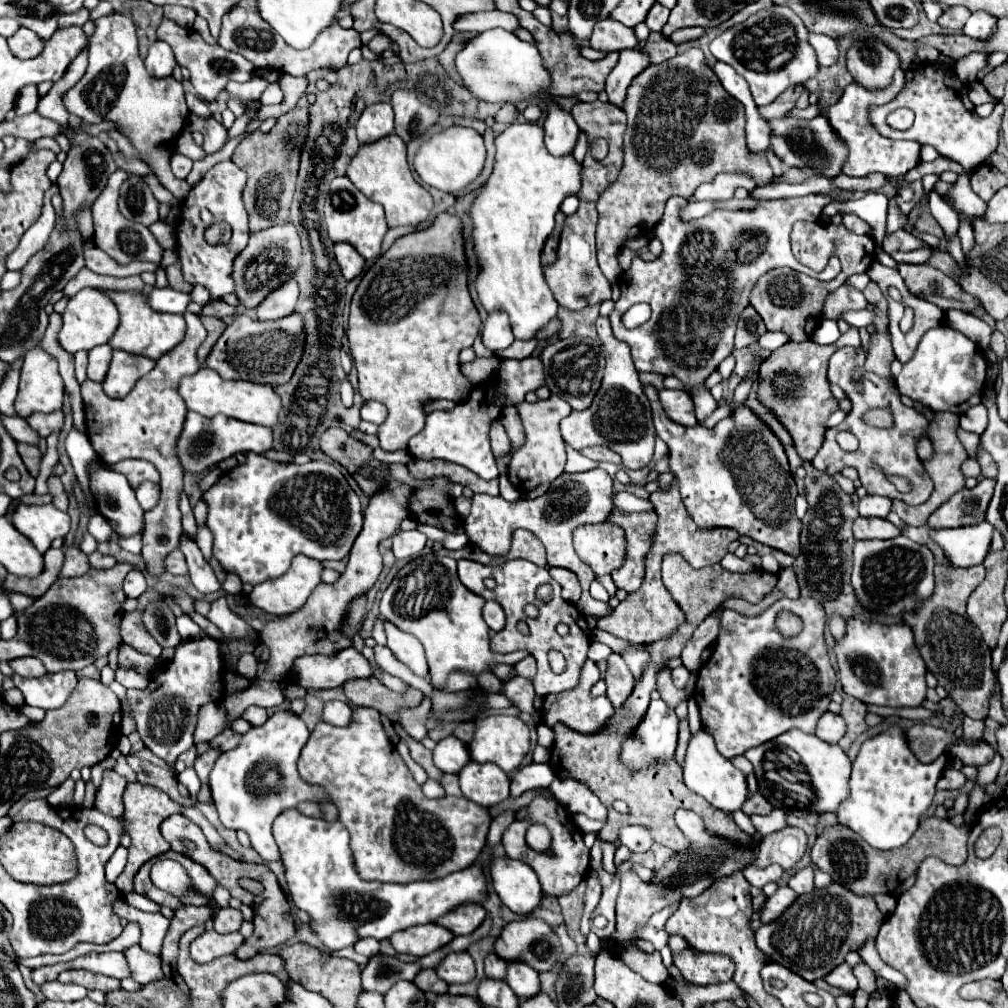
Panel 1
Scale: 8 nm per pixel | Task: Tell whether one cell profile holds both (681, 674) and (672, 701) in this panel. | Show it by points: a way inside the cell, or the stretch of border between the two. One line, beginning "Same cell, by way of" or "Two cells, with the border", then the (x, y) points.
Two cells, with the border (671, 669), (671, 678), (674, 682), (674, 685), (678, 687), (678, 689), (685, 688)

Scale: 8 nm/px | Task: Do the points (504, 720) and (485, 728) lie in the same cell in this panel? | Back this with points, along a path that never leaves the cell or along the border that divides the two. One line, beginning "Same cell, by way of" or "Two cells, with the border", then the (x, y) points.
Same cell, by way of (501, 733)

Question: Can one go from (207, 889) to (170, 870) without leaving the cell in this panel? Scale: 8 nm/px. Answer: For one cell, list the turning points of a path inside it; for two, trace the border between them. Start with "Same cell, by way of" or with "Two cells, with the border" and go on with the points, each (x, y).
Two cells, with the border (157, 860), (172, 859), (177, 861), (182, 867), (186, 868), (186, 873), (190, 878), (193, 888), (203, 896), (212, 899)

